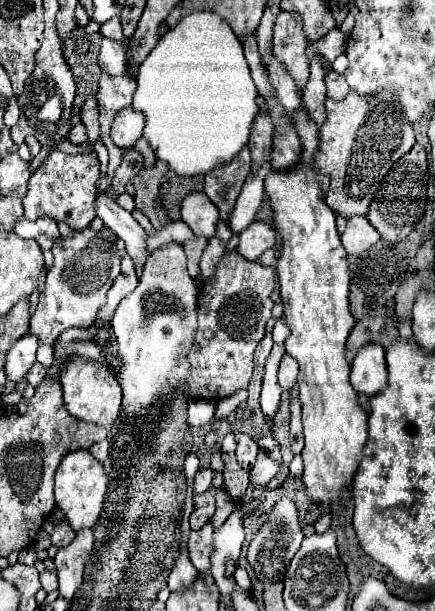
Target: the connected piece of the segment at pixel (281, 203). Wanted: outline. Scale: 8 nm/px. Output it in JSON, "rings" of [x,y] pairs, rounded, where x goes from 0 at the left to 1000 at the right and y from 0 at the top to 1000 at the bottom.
{"rings":[[[692,173],[674,187],[678,216],[692,229],[687,265],[660,278],[623,278],[609,291],[609,318],[618,321],[628,347],[628,373],[646,386],[646,409],[637,422],[637,455],[641,478],[651,488],[655,524],[669,550],[655,556],[655,573],[687,592],[687,655],[697,668],[697,700],[701,700],[701,733],[697,746],[697,789],[720,822],[766,822],[779,805],[807,792],[821,753],[844,717],[844,678],[821,661],[821,642],[802,628],[807,599],[793,589],[793,556],[816,534],[802,511],[802,432],[798,416],[784,399],[779,380],[770,373],[770,347],[747,334],[747,314],[756,308],[756,291],[720,275],[724,249],[733,245],[733,206],[710,193],[706,180]]]}

